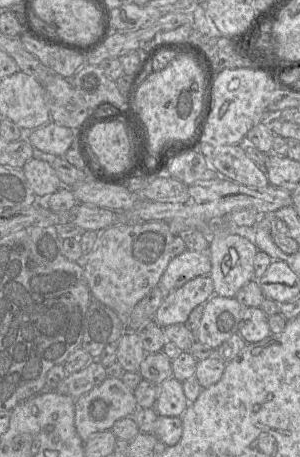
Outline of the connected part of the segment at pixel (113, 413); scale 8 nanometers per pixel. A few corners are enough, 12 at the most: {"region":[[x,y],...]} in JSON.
{"region":[[106,378],[75,401],[80,438],[109,431],[139,409],[134,392]]}

